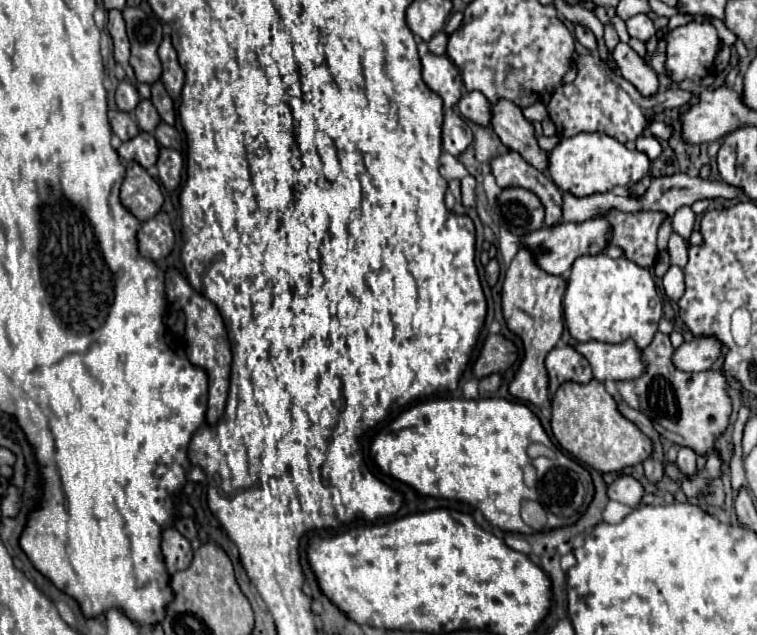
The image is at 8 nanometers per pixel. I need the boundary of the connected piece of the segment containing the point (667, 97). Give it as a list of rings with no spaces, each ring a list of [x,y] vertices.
[[[579,54],[573,64],[577,68],[577,78],[567,86],[559,86],[547,104],[549,118],[563,132],[563,136],[575,136],[579,132],[603,132],[611,138],[617,138],[621,144],[631,146],[663,110],[687,106],[695,96],[693,92],[679,88],[643,96],[621,74],[613,72],[597,54]]]

